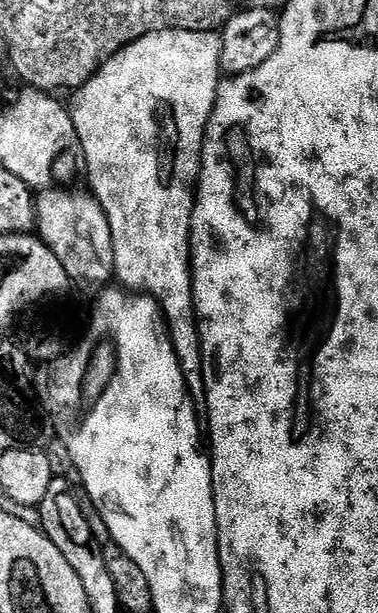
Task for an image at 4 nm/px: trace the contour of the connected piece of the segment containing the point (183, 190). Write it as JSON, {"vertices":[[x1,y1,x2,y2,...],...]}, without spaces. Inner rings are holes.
{"vertices":[[156,31,155,33,147,33,143,37,139,37,131,45,121,48,117,55,111,56,107,62,91,78,89,78,84,85,78,87,76,91,72,92,71,99,73,99,73,107,71,103,71,114,74,121,74,127,78,133,78,139,82,143,83,153,86,155,87,176,89,175,88,190,91,192,97,204,103,209,103,213,107,217,107,221,111,225,111,241,113,242,113,265,115,268,116,278,121,278,127,286,130,287,133,293,144,293,154,300,160,307,161,314,168,326,169,336,173,339,173,348,177,354,177,360,181,366,181,372,185,374,185,382,189,384,190,392,197,393,202,390,201,387,201,359,203,360,203,348,201,345,201,329,197,322,197,310,193,307,193,269,191,266,191,252,189,249,189,235,193,231,193,204,195,202,195,188,197,180,201,173,201,147,205,144,205,130,209,128,209,118,213,112,213,106,217,100,217,90,221,87,221,80,223,72,221,70,221,37,220,34,211,31]]}

